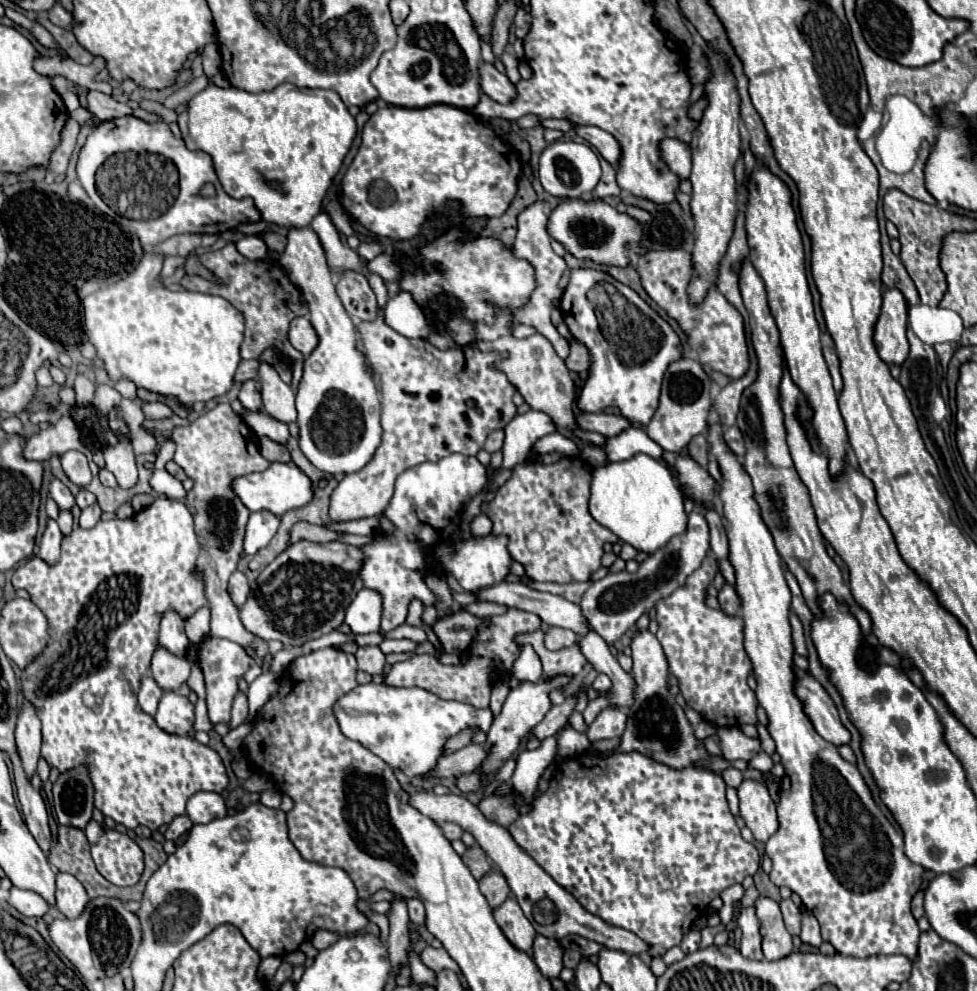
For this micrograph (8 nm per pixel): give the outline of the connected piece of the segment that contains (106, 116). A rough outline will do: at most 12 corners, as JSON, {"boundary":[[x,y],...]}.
{"boundary":[[87,90],[87,110],[101,122],[133,112],[111,96]]}

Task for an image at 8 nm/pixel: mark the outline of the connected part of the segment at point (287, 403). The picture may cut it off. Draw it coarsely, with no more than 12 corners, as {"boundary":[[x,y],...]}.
{"boundary":[[261,364],[263,410],[291,424],[297,420],[295,392]]}

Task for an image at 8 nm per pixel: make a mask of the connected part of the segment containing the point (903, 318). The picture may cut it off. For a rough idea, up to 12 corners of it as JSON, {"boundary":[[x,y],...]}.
{"boundary":[[883,290],[873,334],[883,362],[903,364],[909,354],[907,302]]}

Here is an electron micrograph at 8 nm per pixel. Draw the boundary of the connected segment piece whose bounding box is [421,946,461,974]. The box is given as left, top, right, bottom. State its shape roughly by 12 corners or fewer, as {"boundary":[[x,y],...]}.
{"boundary":[[433,946],[421,952],[421,960],[431,970],[443,968],[459,974],[459,966],[445,948]]}

